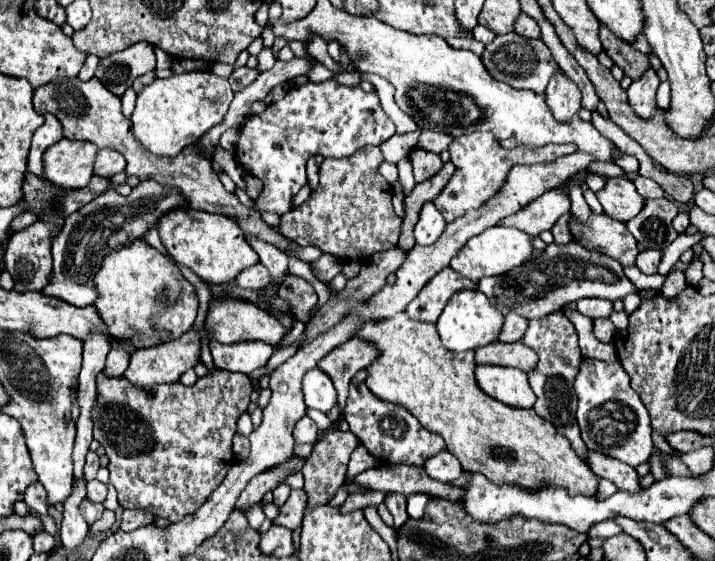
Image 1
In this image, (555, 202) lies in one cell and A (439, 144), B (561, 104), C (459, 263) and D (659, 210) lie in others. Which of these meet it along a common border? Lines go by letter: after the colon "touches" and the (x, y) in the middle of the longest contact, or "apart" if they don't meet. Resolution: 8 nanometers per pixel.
A: apart
B: apart
C: touches (517, 228)
D: apart

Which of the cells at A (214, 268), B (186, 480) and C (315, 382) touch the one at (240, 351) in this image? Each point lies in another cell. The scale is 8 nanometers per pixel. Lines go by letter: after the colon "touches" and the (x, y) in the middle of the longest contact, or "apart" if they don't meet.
A: apart
B: touches (232, 371)
C: apart

